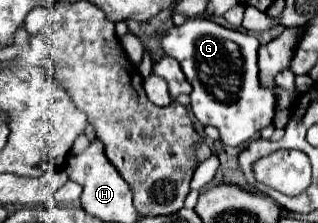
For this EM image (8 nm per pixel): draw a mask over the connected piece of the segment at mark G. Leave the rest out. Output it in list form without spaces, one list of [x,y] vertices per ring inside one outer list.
[[[188,18],[182,26],[170,26],[162,32],[162,52],[180,62],[186,80],[192,84],[192,110],[204,124],[220,130],[226,146],[242,146],[256,138],[262,128],[274,120],[274,94],[258,82],[258,40],[250,34],[228,30],[208,18]]]

